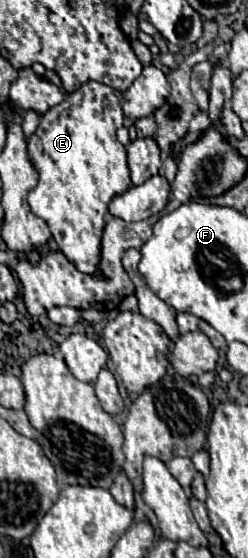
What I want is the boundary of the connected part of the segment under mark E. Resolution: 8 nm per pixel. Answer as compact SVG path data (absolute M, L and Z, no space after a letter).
M87 81L75 93L69 93L63 103L51 107L41 117L37 131L31 135L27 143L29 159L39 173L37 187L29 193L31 211L47 223L53 239L57 241L59 251L81 273L89 273L89 275L93 275L99 267L101 237L103 237L103 227L105 227L105 215L109 211L107 207L113 197L123 195L131 187L125 147L115 137L115 131L121 125L123 125L123 111L121 111L119 93L103 83Z

